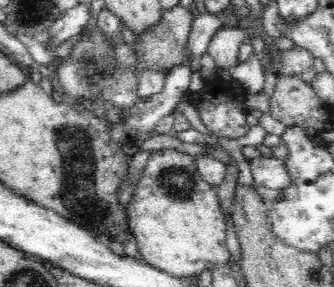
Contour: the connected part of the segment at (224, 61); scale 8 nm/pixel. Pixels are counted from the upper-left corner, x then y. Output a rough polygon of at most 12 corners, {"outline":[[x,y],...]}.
{"outline":[[239,26],[221,27],[208,53],[219,68],[238,64],[248,36]]}

